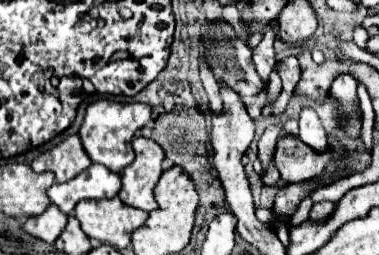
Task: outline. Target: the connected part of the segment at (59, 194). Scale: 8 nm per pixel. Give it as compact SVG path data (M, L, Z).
M91 164L83 174L69 182L53 184L47 190L49 200L65 214L71 214L79 200L87 198L113 198L121 188L121 176L101 164Z

